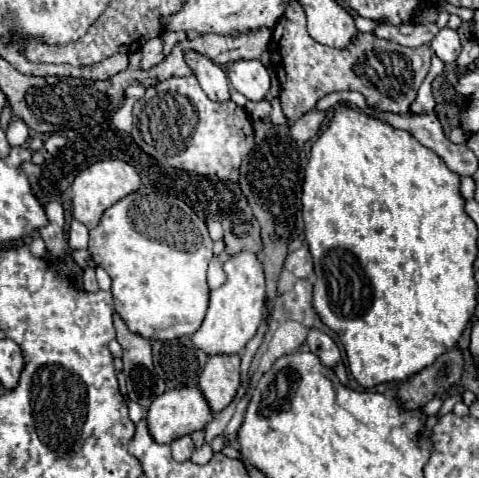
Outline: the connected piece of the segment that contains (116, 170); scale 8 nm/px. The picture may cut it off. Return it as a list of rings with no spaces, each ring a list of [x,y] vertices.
[[[101,160],[91,164],[89,168],[81,170],[73,184],[71,184],[71,202],[73,202],[73,218],[79,220],[81,224],[85,224],[87,228],[97,226],[97,222],[101,220],[101,214],[117,200],[125,198],[125,194],[131,194],[133,190],[137,190],[141,186],[141,178],[137,174],[137,170],[123,162],[123,160]]]

